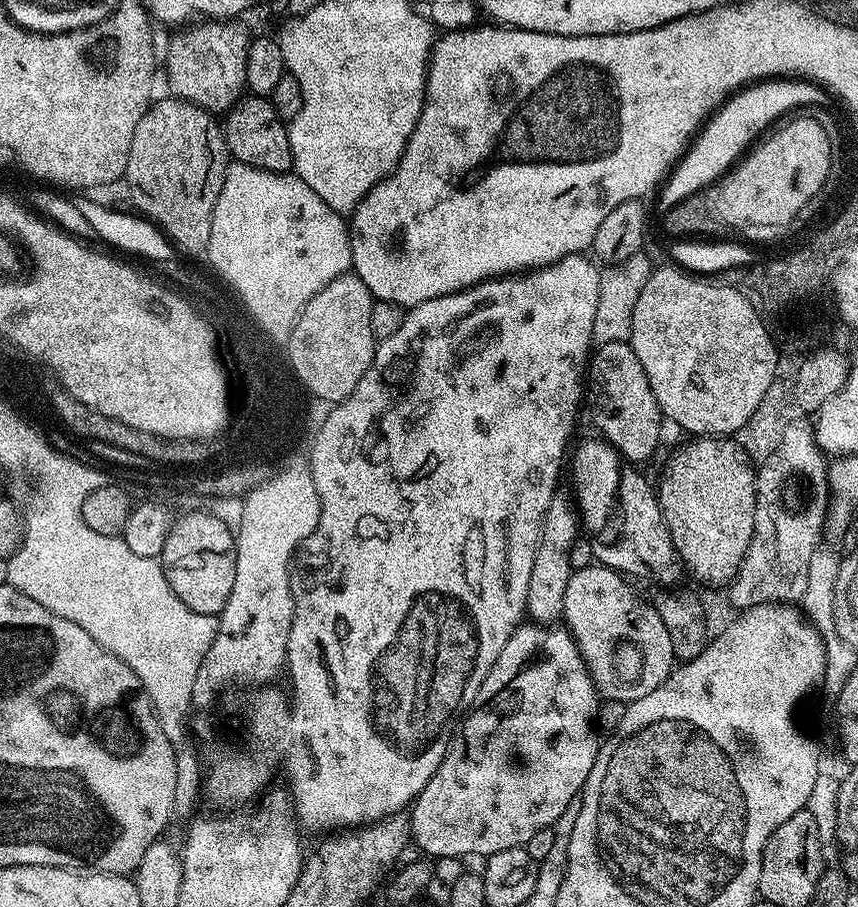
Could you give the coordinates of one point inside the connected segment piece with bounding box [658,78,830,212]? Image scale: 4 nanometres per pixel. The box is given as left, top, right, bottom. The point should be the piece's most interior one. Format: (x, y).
(728, 134)

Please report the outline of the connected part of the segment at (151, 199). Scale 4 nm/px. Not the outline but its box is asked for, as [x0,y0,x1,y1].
[124,99,230,255]

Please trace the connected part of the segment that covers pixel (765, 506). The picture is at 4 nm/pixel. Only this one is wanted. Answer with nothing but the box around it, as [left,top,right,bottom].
[727,427,828,610]

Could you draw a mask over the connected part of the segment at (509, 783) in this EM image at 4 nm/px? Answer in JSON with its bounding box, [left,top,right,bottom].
[410,626,601,858]

